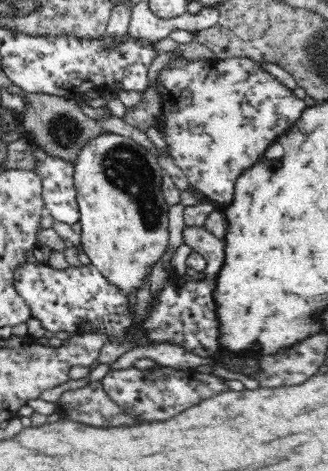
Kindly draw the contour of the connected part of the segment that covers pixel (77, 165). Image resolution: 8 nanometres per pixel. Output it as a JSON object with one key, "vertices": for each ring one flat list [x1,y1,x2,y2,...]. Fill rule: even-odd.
{"vertices":[[103,132,96,137,92,137,90,142,87,142,81,151,76,155,74,159,74,191,76,192,76,203,79,209,79,221,81,225,81,244,84,247,86,255,91,259,93,263,99,270,100,273,112,284,120,288,122,293,128,295,130,290,139,289,142,287,142,282,144,277,152,271,152,266,164,255,168,250,168,208,171,206,164,197,162,191,162,178,165,176,165,169,158,164,156,155,151,153,149,149,136,143,134,139,128,136,118,135,117,133]]}

